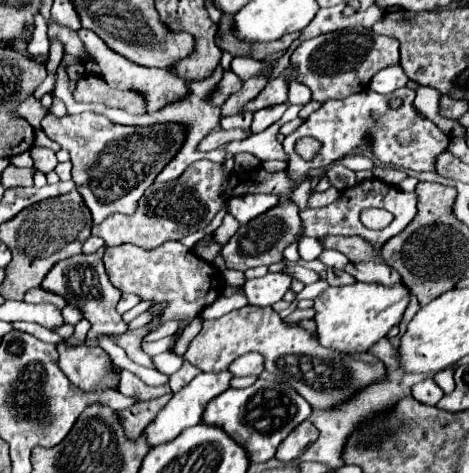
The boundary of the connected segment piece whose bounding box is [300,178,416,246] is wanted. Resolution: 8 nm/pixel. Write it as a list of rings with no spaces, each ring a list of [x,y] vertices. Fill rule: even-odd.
[[[370,178],[364,182],[358,182],[356,186],[344,190],[340,194],[340,198],[336,202],[332,202],[330,206],[324,208],[310,208],[310,210],[302,210],[302,232],[304,236],[314,236],[314,238],[324,238],[324,236],[362,236],[366,240],[370,240],[372,244],[382,244],[388,238],[396,236],[398,232],[402,232],[408,222],[416,216],[416,194],[408,194],[404,190],[400,190],[398,186],[386,184],[378,178]],[[372,206],[380,206],[388,212],[394,214],[394,220],[384,228],[384,230],[370,230],[360,222],[360,212]]]

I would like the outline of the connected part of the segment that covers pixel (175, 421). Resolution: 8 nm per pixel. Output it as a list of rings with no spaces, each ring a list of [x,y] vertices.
[[[226,370],[226,372],[218,372],[218,374],[198,374],[188,386],[184,386],[180,392],[176,392],[170,402],[158,412],[158,416],[144,428],[144,438],[148,442],[150,448],[154,446],[160,446],[160,444],[166,444],[166,442],[172,442],[172,438],[176,438],[182,430],[190,428],[190,426],[196,426],[200,424],[200,418],[202,418],[202,412],[206,408],[206,404],[216,398],[218,394],[222,394],[224,390],[230,388],[230,380],[232,380],[232,374]]]

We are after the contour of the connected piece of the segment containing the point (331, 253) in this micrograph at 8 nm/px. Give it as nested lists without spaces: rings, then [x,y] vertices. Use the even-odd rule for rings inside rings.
[[[324,250],[324,252],[318,256],[318,260],[324,262],[326,266],[332,266],[332,268],[338,268],[338,270],[344,270],[346,264],[350,262],[350,260],[344,258],[344,254],[338,252],[338,250]],[[344,262],[346,262],[346,264],[344,264]]]

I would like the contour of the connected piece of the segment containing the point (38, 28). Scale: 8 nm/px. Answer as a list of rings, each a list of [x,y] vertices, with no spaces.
[[[39,13],[34,17],[34,25],[33,38],[27,48],[28,52],[32,55],[49,54],[50,43],[47,34],[47,20]]]

